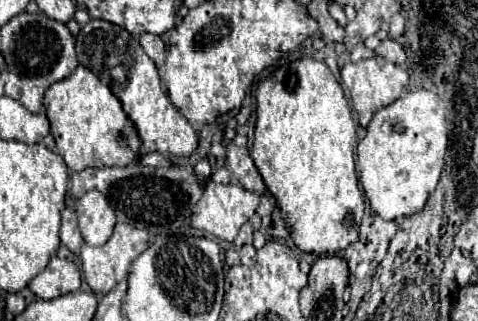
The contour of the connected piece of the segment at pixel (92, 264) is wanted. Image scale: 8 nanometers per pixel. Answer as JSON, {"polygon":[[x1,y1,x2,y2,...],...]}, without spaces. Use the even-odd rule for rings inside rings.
{"polygon":[[116,223,114,227,114,235,110,237,110,241,106,245,100,247,90,247,84,245,80,251,80,259,82,259,82,273,86,283,90,285,90,289,98,295,106,295,120,279,126,277,130,263,148,249,148,231,138,229,134,225,126,225,126,223]]}

